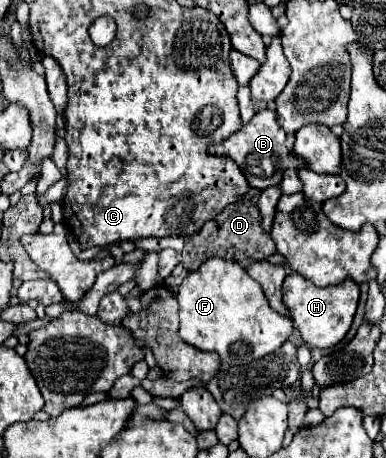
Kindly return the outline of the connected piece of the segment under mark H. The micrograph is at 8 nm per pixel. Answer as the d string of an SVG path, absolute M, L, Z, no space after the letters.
M290 273L284 279L284 303L290 309L292 321L302 333L302 339L308 347L332 347L344 339L348 333L356 307L360 289L354 285L354 281L342 281L342 285L328 285L328 287L316 287L312 281L306 281L300 273Z

